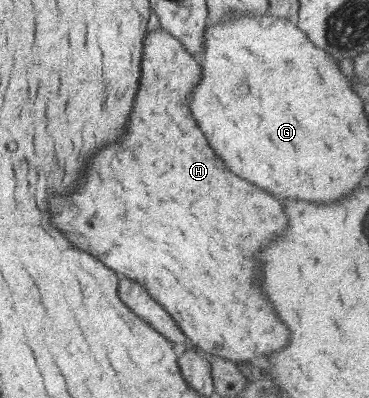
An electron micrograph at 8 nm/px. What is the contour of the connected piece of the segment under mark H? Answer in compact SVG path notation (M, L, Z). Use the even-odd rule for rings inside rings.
M160 29L156 32L147 32L143 42L143 56L141 62L141 75L139 78L138 94L134 98L134 106L132 106L132 114L128 120L128 130L124 132L124 136L110 144L104 146L100 152L96 152L90 158L90 164L84 172L84 178L80 182L80 186L76 188L74 194L68 196L54 196L50 200L50 212L52 212L52 224L62 230L62 234L66 234L66 238L78 246L80 250L88 252L88 254L98 254L98 260L102 260L106 266L110 266L114 272L124 274L132 280L138 280L142 286L149 292L149 295L162 305L170 316L177 322L179 329L190 338L192 344L208 355L225 358L228 361L238 360L234 362L250 362L250 360L258 360L264 358L266 352L270 350L280 350L284 348L288 342L290 332L286 330L286 326L278 320L278 316L274 314L272 306L268 304L268 300L260 294L258 288L258 274L254 270L254 256L256 252L260 252L272 238L276 238L288 224L286 224L286 214L282 212L280 202L270 196L266 190L234 176L226 164L222 162L222 158L218 158L212 148L206 142L206 136L202 134L202 130L198 128L198 124L194 122L190 108L188 108L188 98L192 94L193 88L201 79L202 67L199 60L195 59L190 53L186 52L182 45L174 36ZM236 310L270 310L270 312L236 312Z

